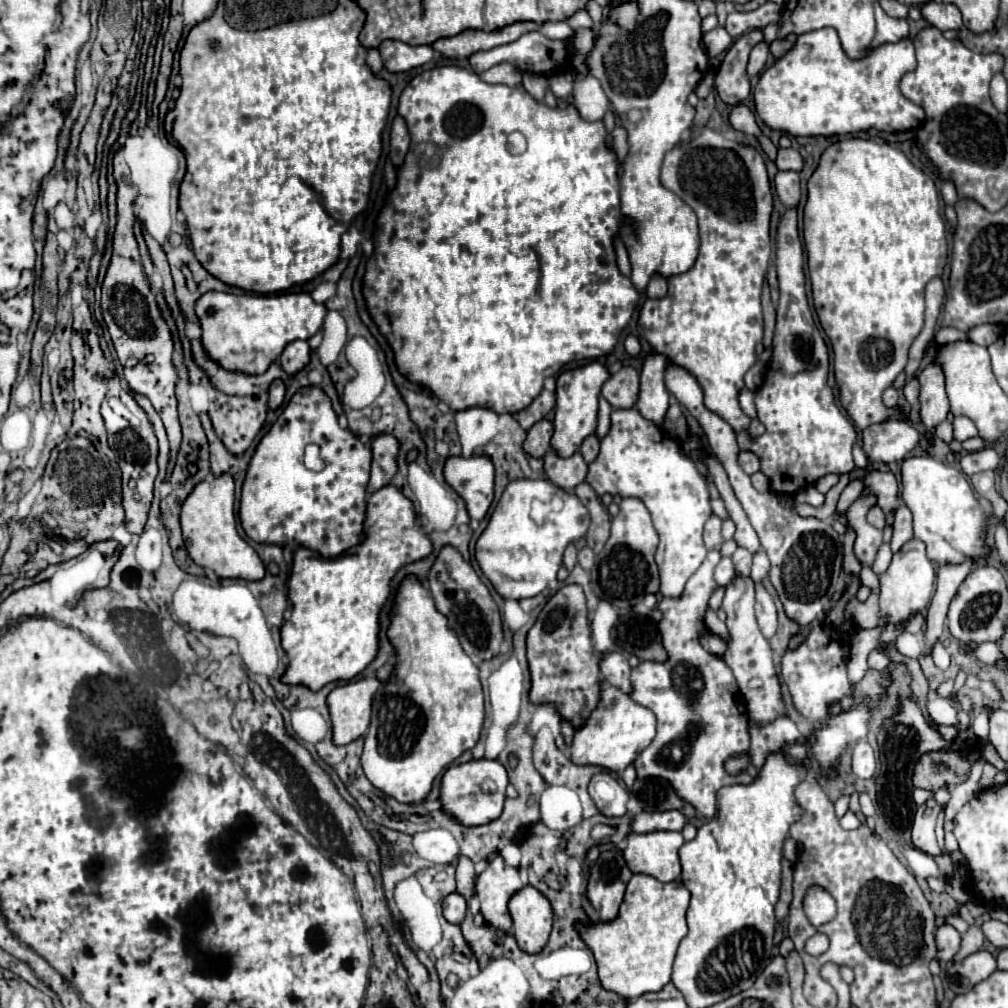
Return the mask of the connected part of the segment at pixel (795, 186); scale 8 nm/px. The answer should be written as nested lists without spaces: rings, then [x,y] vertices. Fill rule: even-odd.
[[[778,172],[776,180],[776,194],[780,198],[780,202],[790,210],[796,208],[800,202],[800,180],[798,180],[798,172]]]

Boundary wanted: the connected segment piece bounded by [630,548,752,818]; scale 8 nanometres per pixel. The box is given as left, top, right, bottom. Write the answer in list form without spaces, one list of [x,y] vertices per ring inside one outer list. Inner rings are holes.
[[[720,548],[708,552],[702,566],[688,580],[680,598],[662,598],[658,608],[662,620],[658,624],[662,644],[668,652],[668,662],[640,662],[632,674],[630,698],[650,708],[658,718],[658,734],[652,744],[634,760],[638,778],[660,776],[670,780],[676,794],[690,802],[704,818],[716,812],[716,792],[726,784],[748,784],[752,778],[746,772],[728,774],[726,760],[748,754],[748,712],[744,698],[738,692],[736,680],[726,662],[700,644],[698,628],[704,624],[704,614],[710,596],[720,588],[714,580],[714,568],[720,562]]]

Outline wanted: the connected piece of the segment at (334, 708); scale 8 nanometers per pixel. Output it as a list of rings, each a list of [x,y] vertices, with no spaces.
[[[360,678],[336,686],[328,694],[332,740],[342,746],[362,738],[370,726],[372,698],[382,686],[378,678]]]

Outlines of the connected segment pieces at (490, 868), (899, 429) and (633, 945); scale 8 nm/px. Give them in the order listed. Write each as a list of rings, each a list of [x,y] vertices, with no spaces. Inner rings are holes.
[[[500,854],[488,860],[486,870],[476,880],[476,896],[480,898],[480,912],[492,928],[512,930],[512,916],[508,912],[510,896],[522,888],[518,868],[508,866]]]
[[[886,420],[862,432],[864,452],[872,462],[900,462],[920,442],[920,432],[908,420]]]
[[[634,874],[616,922],[590,922],[588,928],[578,926],[598,962],[598,976],[606,990],[630,1000],[648,992],[660,992],[670,982],[678,944],[688,934],[688,902],[690,890],[680,880],[664,884],[652,876]]]

